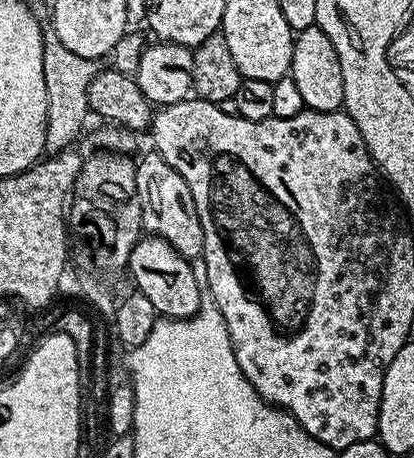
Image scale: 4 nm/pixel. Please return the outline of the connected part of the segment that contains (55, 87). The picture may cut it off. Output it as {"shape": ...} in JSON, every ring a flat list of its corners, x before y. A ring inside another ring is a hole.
{"shape":[[44,26,43,29,43,64,47,72,45,73,45,97,47,98,47,128,45,129,45,148,48,152,66,151,75,145,79,139,79,134,83,131,83,119,89,115,87,100,89,99,89,85,98,73,98,66,92,59,79,57,75,53,69,52,58,40,57,33,52,26]]}

